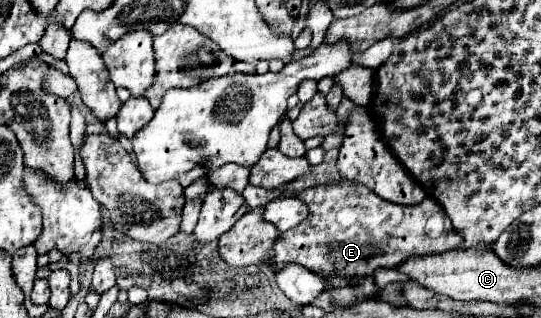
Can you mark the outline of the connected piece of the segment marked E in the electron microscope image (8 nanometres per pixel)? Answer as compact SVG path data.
M341 181L337 185L331 183L331 185L317 185L313 189L307 189L299 195L299 199L303 199L309 205L311 217L307 217L307 221L303 221L303 225L297 225L295 229L281 233L279 241L275 243L273 253L269 257L265 257L265 261L273 263L275 269L285 267L287 263L297 263L319 275L331 275L333 271L347 275L355 283L359 275L373 275L373 271L377 267L395 267L411 255L443 253L447 249L459 249L463 245L463 237L453 227L447 227L443 231L443 235L437 239L431 239L425 233L425 221L431 215L441 213L441 205L433 197L425 197L417 205L397 205L397 203L377 197L365 185L359 185L359 189L347 189L347 185L343 185L343 181Z

